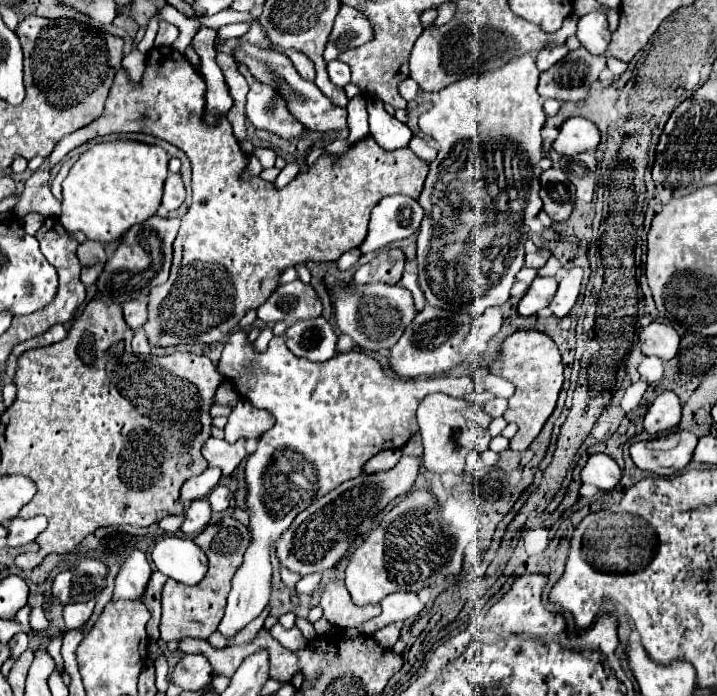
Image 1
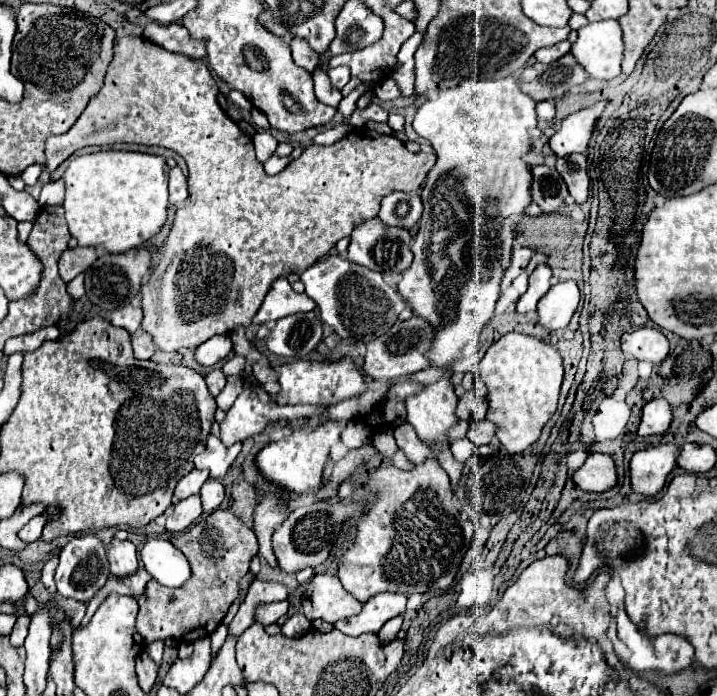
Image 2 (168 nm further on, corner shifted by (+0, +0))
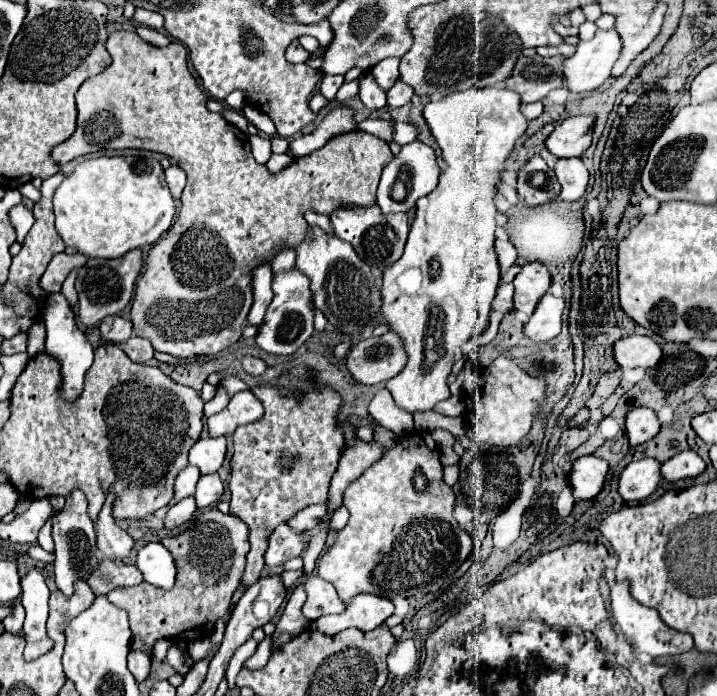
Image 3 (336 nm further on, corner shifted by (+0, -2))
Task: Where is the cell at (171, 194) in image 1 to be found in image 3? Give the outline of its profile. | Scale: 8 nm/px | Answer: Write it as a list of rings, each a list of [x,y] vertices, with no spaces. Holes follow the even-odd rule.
[[[170,166],[166,170],[166,182],[170,186],[170,192],[172,192],[174,200],[180,200],[182,190],[186,186],[186,174],[184,174],[184,170],[180,166]]]

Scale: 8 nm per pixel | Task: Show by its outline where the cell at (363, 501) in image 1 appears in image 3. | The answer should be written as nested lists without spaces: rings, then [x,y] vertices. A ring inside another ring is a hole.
[[[288,524],[278,526],[270,540],[266,550],[266,566],[282,566],[290,558],[298,558],[306,552],[312,532],[296,532]]]

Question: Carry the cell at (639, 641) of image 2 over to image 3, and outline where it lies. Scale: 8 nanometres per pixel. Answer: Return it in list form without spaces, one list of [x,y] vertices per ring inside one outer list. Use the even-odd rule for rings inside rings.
[[[606,570],[606,578],[608,578],[608,586],[610,586],[610,598],[612,598],[612,614],[616,618],[616,624],[618,628],[622,630],[622,634],[628,638],[628,642],[632,644],[632,648],[636,652],[644,652],[644,654],[650,654],[652,658],[658,658],[658,656],[678,656],[678,654],[684,654],[688,650],[694,648],[694,640],[690,634],[682,634],[678,630],[672,630],[668,628],[656,610],[648,608],[648,606],[642,606],[638,600],[634,600],[628,592],[628,584],[626,582],[616,582],[614,580],[614,574],[612,570]]]

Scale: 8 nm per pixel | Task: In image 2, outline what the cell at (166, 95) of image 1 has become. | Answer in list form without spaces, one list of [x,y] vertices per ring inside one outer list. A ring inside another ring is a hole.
[[[124,36],[114,44],[114,58],[100,92],[90,98],[66,134],[46,140],[46,168],[50,172],[80,148],[118,142],[164,146],[186,160],[190,196],[186,206],[176,210],[172,230],[164,244],[170,264],[158,280],[150,278],[142,286],[142,328],[164,352],[196,348],[216,334],[230,334],[238,326],[248,328],[276,278],[288,276],[290,272],[302,274],[306,266],[326,256],[340,238],[350,236],[350,230],[358,226],[358,222],[378,216],[380,202],[386,194],[394,190],[420,190],[426,174],[436,164],[434,154],[412,154],[398,138],[362,126],[350,130],[332,146],[308,146],[282,174],[268,176],[254,156],[252,138],[226,116],[216,96],[216,82],[202,60],[182,52],[168,52],[142,36]]]

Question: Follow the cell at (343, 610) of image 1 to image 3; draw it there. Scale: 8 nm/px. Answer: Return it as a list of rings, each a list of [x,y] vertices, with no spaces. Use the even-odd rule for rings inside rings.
[[[312,574],[310,578],[306,578],[304,582],[306,586],[306,602],[304,602],[304,616],[308,620],[318,620],[320,616],[326,616],[326,614],[338,614],[338,612],[344,612],[346,610],[346,604],[336,596],[338,592],[334,592],[334,586],[326,580],[322,580],[320,576]]]

